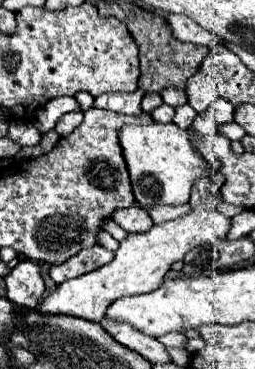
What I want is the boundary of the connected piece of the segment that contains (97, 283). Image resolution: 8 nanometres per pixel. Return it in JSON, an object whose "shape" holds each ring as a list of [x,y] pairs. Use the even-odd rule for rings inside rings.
{"shape":[[[212,174],[202,180],[196,180],[192,186],[192,196],[190,196],[190,206],[192,212],[170,220],[162,224],[154,224],[146,232],[138,234],[128,234],[124,242],[120,242],[120,248],[116,250],[116,256],[110,264],[104,264],[102,268],[82,274],[74,280],[62,282],[44,302],[38,306],[38,312],[42,314],[66,314],[74,318],[84,318],[90,322],[98,322],[104,318],[106,308],[122,298],[122,296],[132,296],[132,294],[142,294],[142,292],[152,292],[162,284],[166,272],[176,260],[182,260],[184,254],[204,242],[214,242],[214,238],[226,238],[226,232],[230,228],[230,220],[222,216],[216,208],[208,204],[210,192],[206,190],[212,180]]]}

